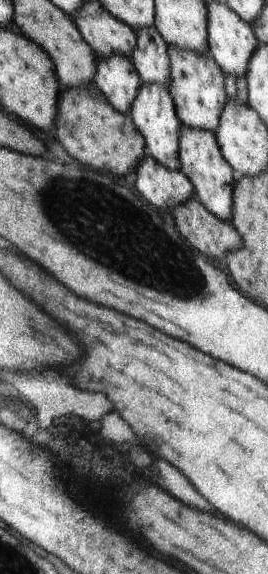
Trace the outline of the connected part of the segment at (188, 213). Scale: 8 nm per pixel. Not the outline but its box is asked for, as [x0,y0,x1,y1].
[172,195,242,258]

